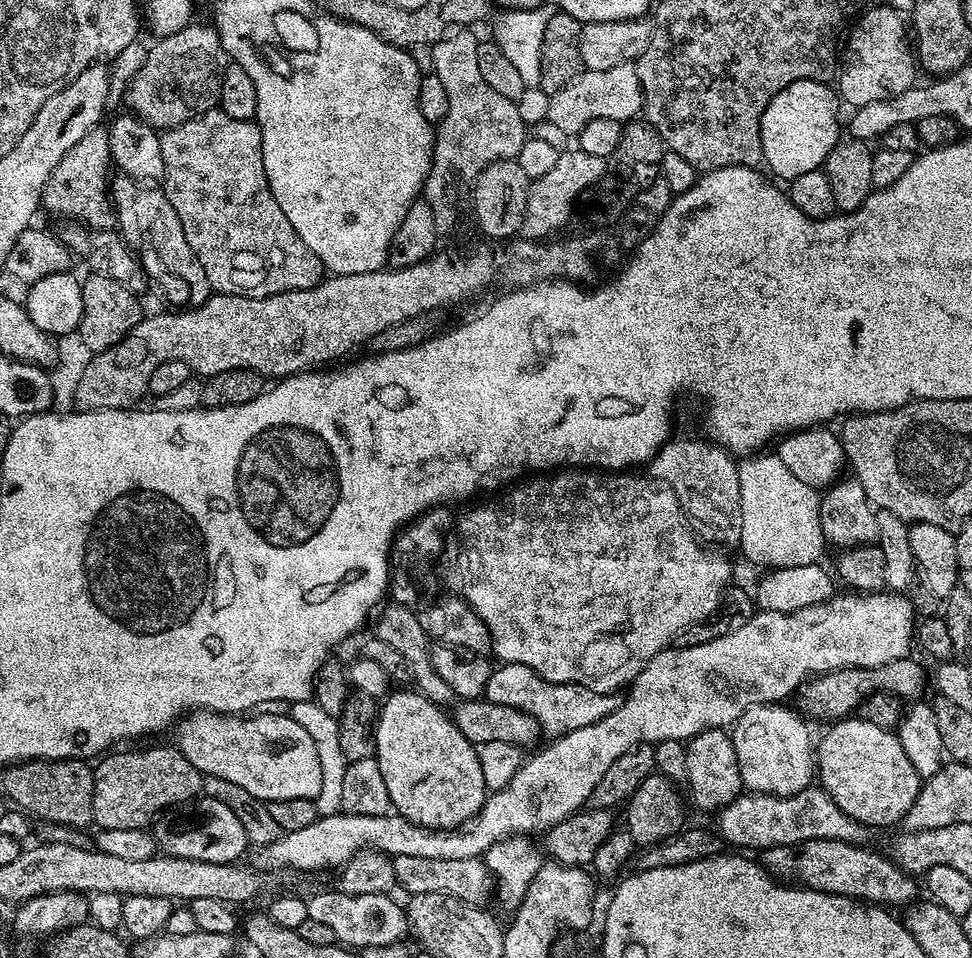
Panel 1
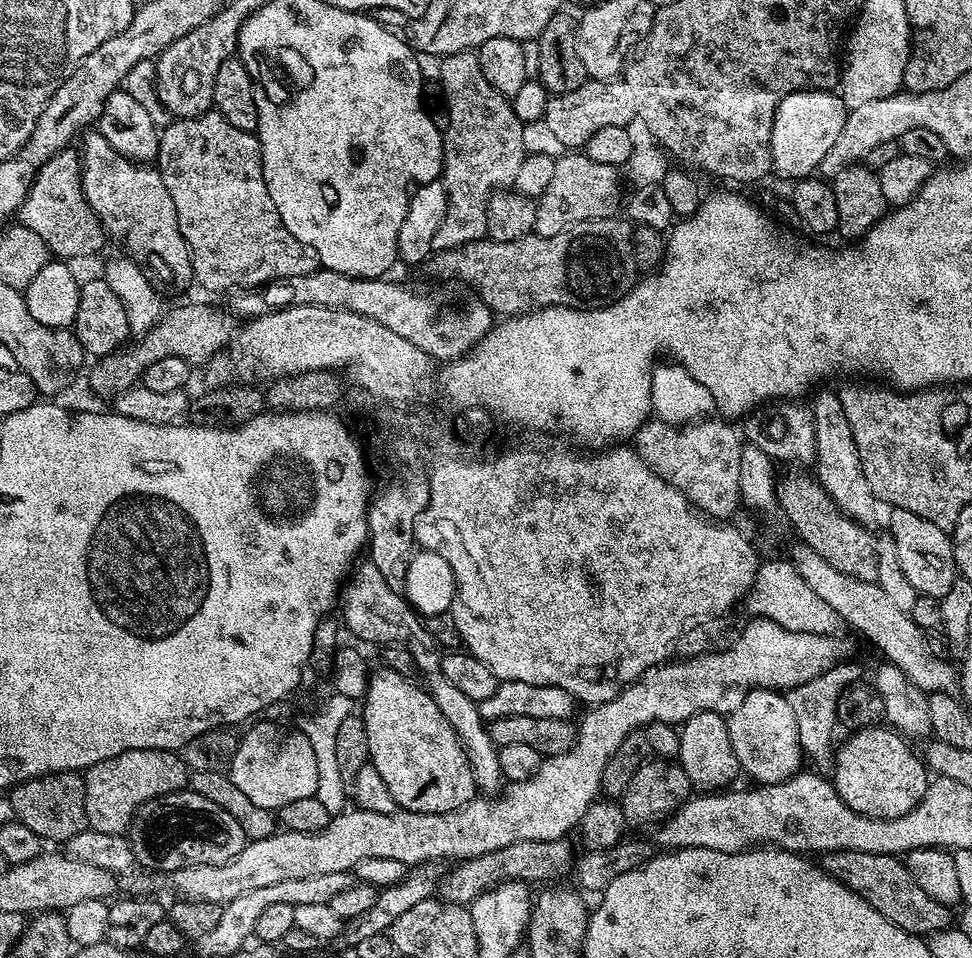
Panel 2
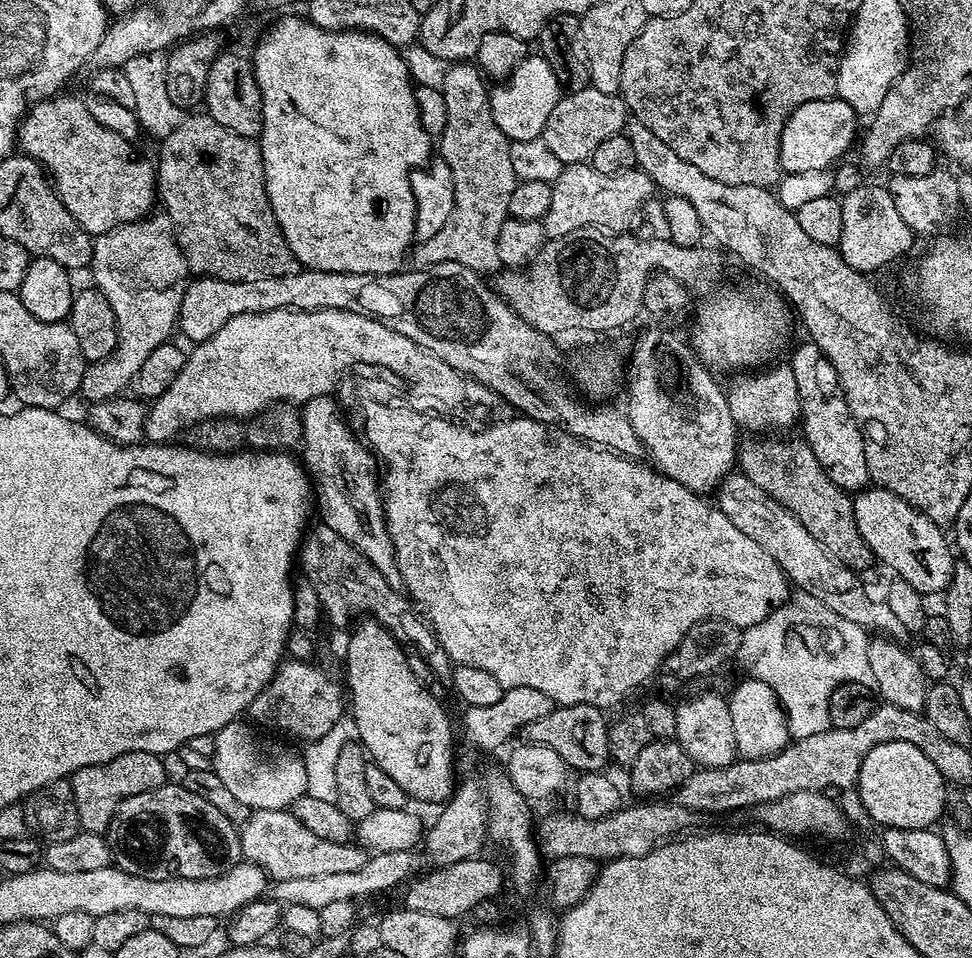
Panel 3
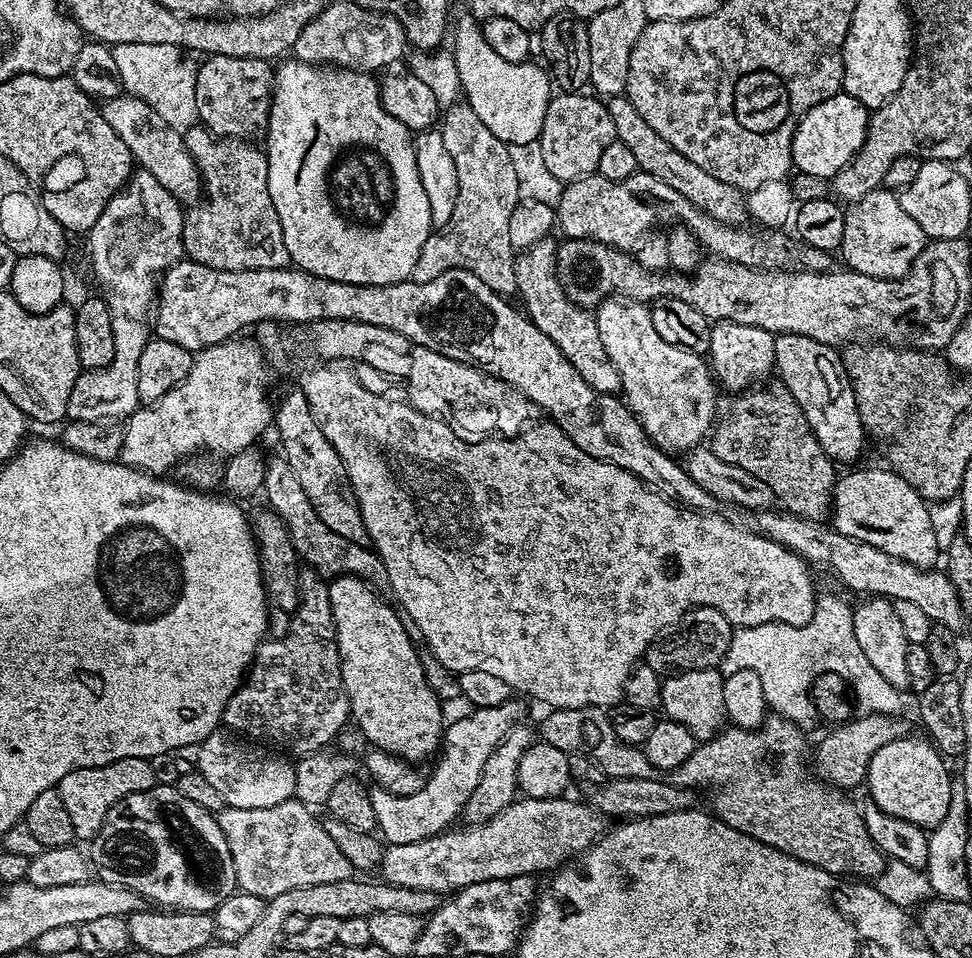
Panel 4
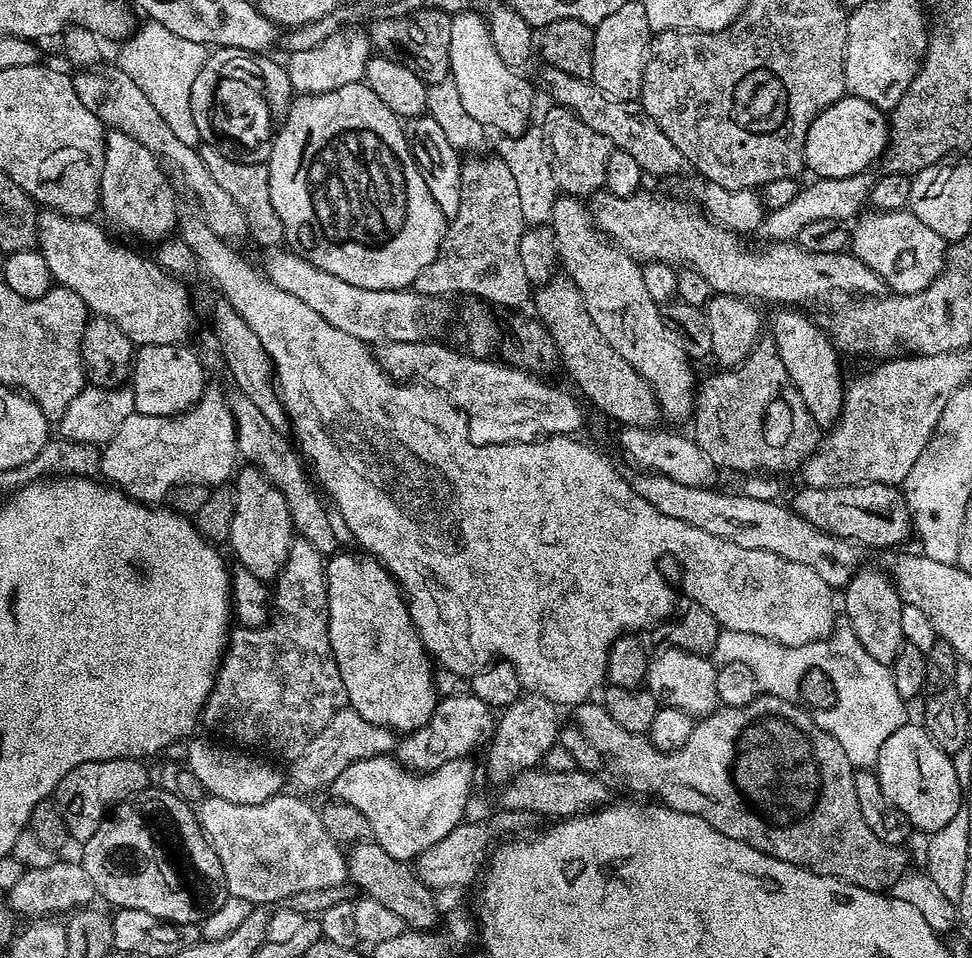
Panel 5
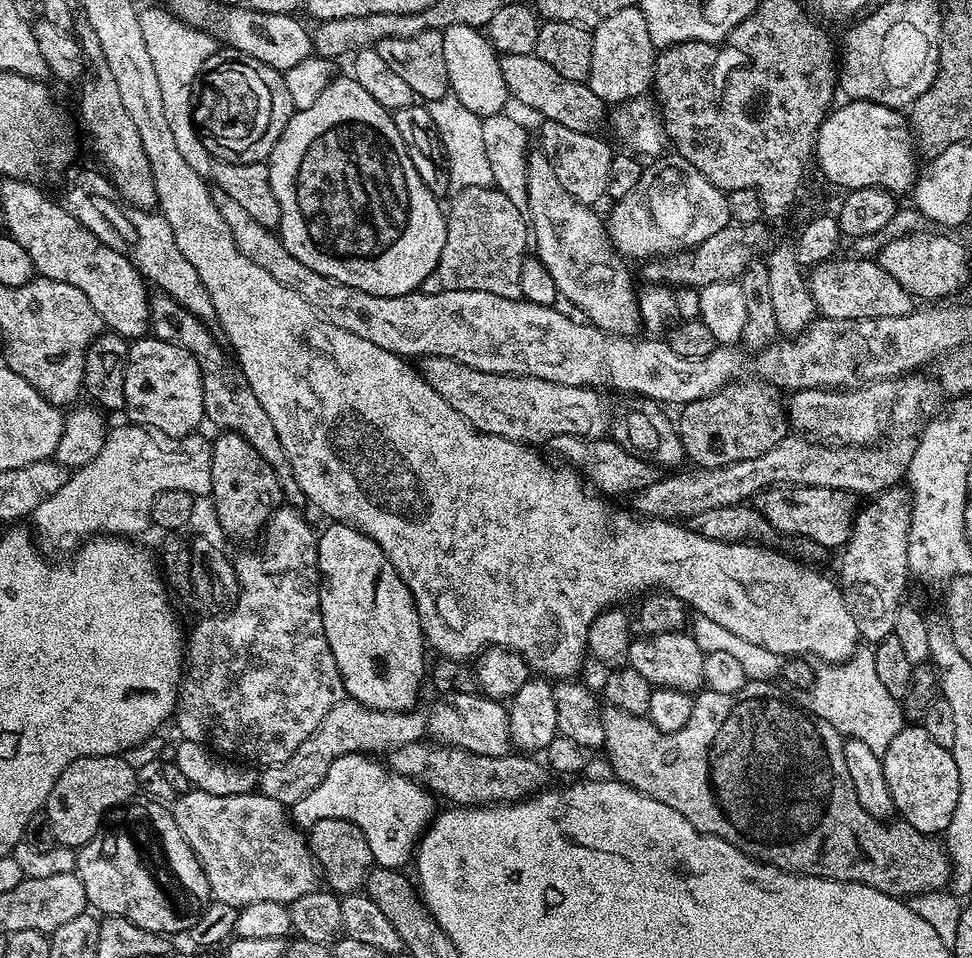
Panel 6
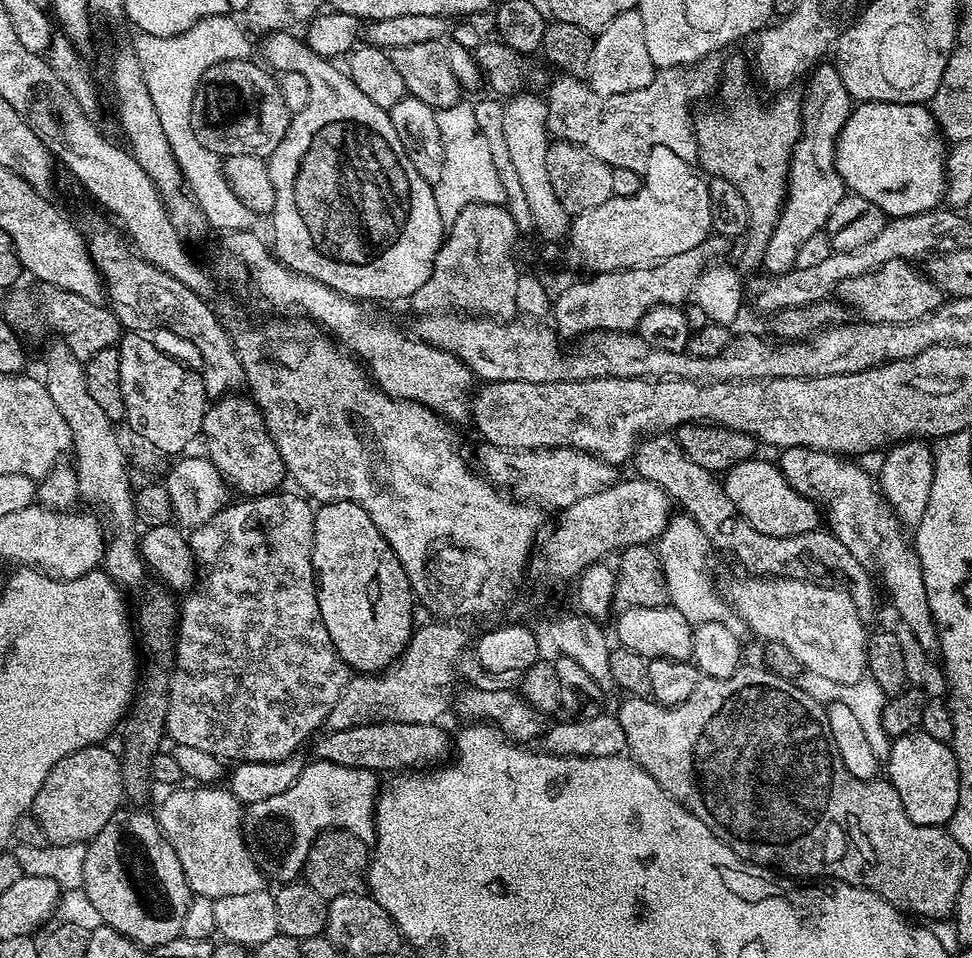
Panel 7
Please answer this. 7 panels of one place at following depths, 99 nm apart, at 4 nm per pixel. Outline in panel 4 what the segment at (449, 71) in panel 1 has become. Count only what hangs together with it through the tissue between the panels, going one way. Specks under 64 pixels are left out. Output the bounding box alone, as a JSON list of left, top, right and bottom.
[410,100,520,297]

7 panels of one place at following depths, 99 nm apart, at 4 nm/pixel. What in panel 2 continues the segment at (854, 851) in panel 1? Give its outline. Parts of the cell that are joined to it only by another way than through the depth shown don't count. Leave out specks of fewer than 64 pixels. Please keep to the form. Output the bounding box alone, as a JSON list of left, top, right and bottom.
[822,852,953,938]

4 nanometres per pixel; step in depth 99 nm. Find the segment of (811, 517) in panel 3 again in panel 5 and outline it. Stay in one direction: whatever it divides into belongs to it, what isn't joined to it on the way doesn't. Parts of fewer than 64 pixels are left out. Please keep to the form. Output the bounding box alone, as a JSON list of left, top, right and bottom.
[690,335,818,474]

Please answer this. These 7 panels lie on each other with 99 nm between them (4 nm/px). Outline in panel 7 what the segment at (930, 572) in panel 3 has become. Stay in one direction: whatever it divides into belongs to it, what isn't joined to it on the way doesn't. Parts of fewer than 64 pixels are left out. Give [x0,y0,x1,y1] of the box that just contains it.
[723,459,818,538]

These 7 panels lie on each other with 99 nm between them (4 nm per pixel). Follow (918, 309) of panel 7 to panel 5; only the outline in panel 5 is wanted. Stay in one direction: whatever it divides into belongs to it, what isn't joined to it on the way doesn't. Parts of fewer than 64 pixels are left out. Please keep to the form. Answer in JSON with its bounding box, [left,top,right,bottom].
[590,190,886,306]

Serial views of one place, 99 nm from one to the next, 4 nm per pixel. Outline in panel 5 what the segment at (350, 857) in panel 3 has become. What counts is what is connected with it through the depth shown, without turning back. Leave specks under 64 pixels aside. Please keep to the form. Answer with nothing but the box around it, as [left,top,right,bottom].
[195,794,348,906]

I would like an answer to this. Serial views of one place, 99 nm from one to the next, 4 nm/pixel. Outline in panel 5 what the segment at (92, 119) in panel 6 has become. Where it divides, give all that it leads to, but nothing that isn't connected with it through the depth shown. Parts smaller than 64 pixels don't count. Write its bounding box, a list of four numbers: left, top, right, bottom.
[99,131,178,242]

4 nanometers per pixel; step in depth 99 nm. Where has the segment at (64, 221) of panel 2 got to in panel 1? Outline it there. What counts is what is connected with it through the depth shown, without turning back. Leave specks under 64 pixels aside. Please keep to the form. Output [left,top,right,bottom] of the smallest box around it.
[43,126,117,230]

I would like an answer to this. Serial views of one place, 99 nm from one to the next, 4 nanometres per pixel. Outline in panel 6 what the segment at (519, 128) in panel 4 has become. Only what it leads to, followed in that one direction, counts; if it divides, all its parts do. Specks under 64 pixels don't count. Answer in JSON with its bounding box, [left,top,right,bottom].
[442,24,510,118]

